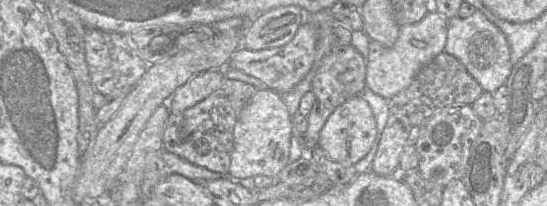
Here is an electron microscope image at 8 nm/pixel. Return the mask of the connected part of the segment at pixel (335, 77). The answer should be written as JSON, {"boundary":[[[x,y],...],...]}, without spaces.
{"boundary":[[[348,45],[340,48],[331,48],[321,61],[313,80],[312,91],[315,102],[307,116],[308,129],[304,133],[304,146],[310,152],[318,146],[320,132],[333,111],[348,99],[360,95],[366,86],[366,60],[354,48]]]}

